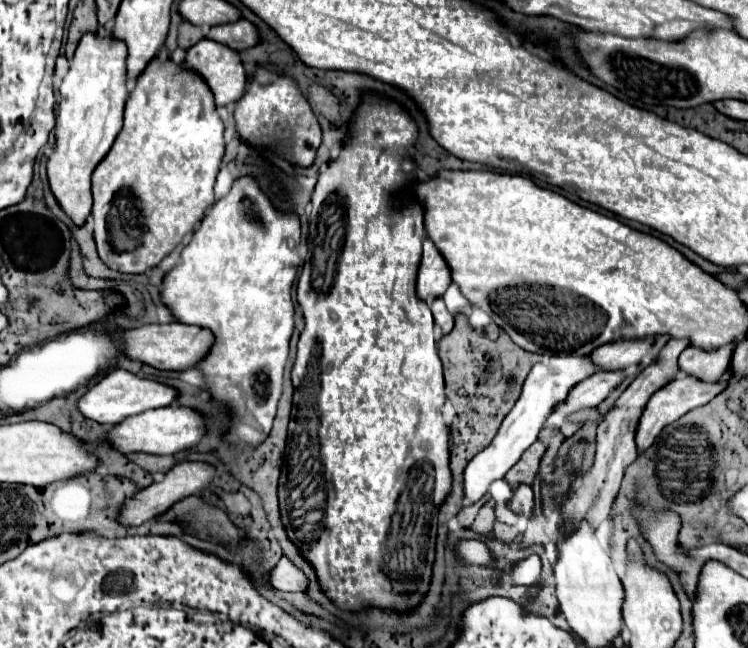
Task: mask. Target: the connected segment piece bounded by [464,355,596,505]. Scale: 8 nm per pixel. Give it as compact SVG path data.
M554 355L532 367L532 371L528 373L524 385L522 385L522 395L516 401L516 405L512 407L512 411L506 415L498 435L486 449L482 449L476 457L472 457L472 461L464 469L464 505L474 505L490 489L490 485L494 481L498 481L506 475L506 471L520 459L520 455L536 441L538 431L540 431L542 423L552 415L554 405L564 401L566 393L576 383L590 377L592 373L596 373L596 367L588 361L588 355L584 355L584 357Z

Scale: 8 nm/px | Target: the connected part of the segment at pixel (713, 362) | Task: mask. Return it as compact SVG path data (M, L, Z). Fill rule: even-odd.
M732 347L716 349L716 351L702 351L702 349L684 349L678 357L678 365L682 373L692 377L700 377L700 381L718 381L720 373L728 369L728 361L732 355Z

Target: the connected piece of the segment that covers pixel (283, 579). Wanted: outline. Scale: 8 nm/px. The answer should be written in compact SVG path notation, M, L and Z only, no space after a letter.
M282 557L278 561L278 565L272 569L272 577L270 577L272 585L278 591L290 591L290 593L298 593L300 597L304 597L308 583L306 583L306 573L292 563L288 557Z

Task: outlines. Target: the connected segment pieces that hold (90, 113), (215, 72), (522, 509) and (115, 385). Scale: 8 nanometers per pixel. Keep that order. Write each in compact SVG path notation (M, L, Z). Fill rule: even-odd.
M106 29L84 33L70 61L70 71L60 85L60 105L56 117L56 151L48 159L48 181L60 207L82 225L92 209L90 175L110 151L122 129L122 111L128 97L128 47L116 41Z
M204 37L188 49L184 63L206 79L218 107L236 103L242 97L246 89L246 69L240 51Z
M520 483L518 489L514 489L512 499L508 501L508 509L510 509L512 513L526 513L526 515L530 515L532 505L534 505L532 499L534 499L532 489L530 489L526 483Z
M114 369L108 375L104 375L100 379L100 383L96 383L78 403L78 409L84 417L94 419L98 423L112 423L118 425L120 421L132 417L132 415L140 415L148 409L158 409L158 407L168 407L178 399L178 391L170 385L158 383L154 379L146 379L140 375L134 375L130 371L124 369Z

